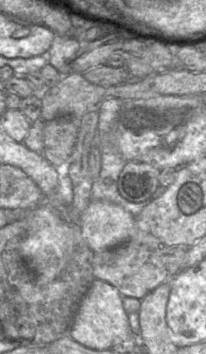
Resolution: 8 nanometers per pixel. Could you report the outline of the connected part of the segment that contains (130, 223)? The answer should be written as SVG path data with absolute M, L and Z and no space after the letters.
M91 200L78 219L81 235L94 252L95 279L110 283L122 296L144 298L149 292L170 279L165 264L165 248L158 238L144 230L138 219L119 205Z

